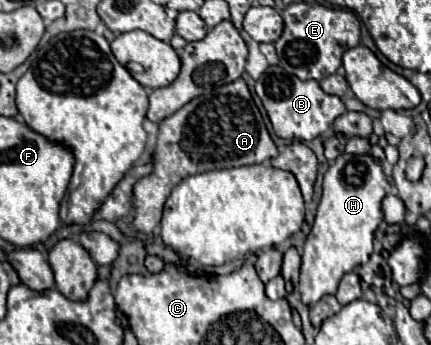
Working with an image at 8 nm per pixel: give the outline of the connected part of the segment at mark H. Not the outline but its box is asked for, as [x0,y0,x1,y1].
[299,152,391,306]

